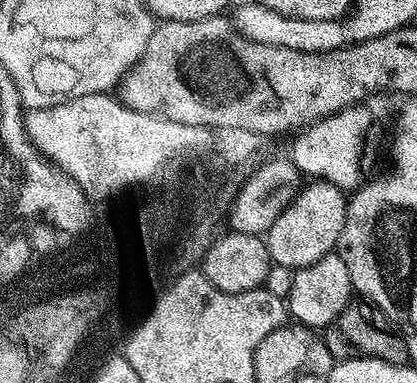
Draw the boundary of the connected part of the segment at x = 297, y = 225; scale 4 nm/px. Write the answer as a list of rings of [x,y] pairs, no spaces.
[[[308,181],[267,229],[265,241],[272,263],[296,271],[309,264],[317,264],[321,256],[332,253],[338,247],[339,237],[345,228],[348,201],[348,195],[331,182]]]

